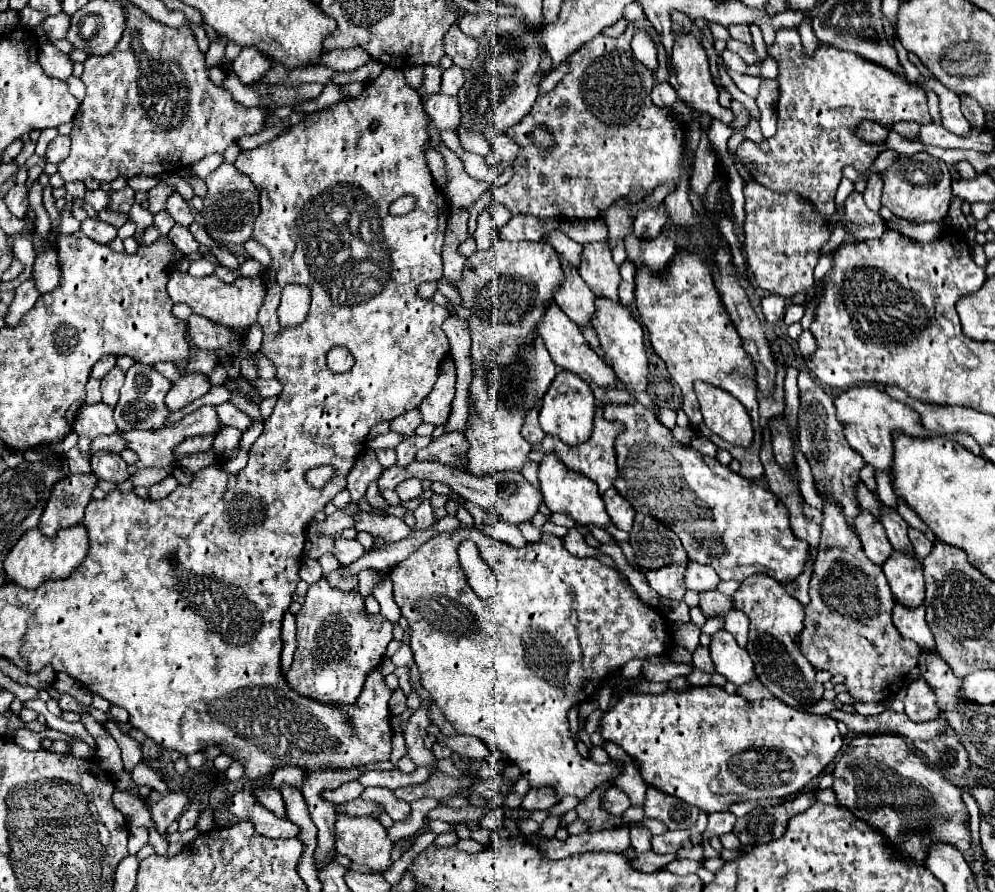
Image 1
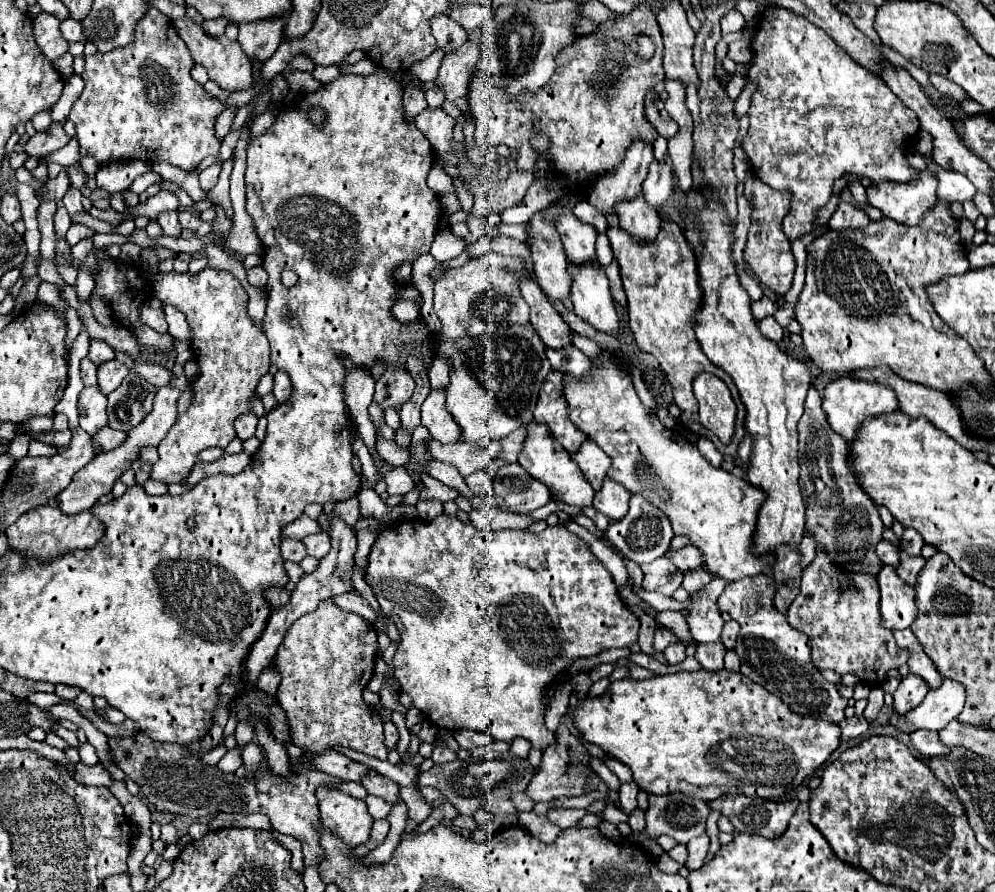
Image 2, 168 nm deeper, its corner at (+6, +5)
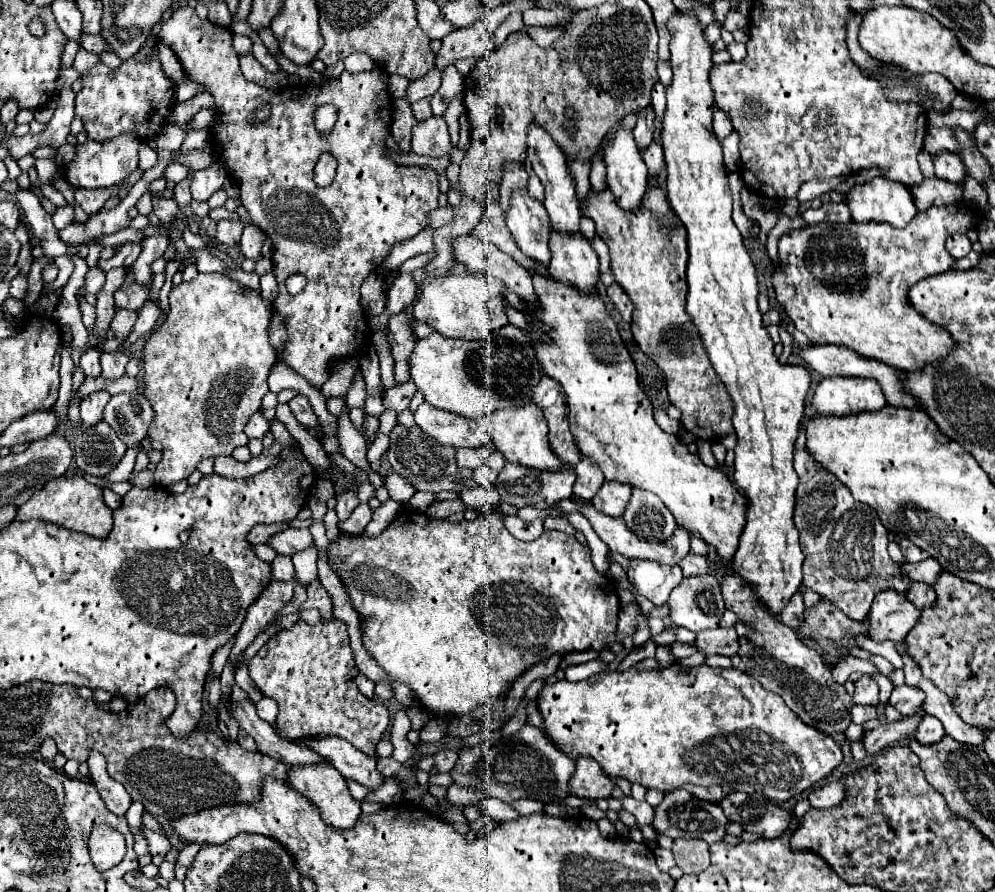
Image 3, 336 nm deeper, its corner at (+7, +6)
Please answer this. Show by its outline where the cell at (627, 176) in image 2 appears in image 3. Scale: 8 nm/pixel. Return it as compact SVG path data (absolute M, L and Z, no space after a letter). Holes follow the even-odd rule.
M648 106L640 112L638 124L634 128L634 140L636 140L636 146L640 152L644 152L654 142L654 110L652 110L652 106Z

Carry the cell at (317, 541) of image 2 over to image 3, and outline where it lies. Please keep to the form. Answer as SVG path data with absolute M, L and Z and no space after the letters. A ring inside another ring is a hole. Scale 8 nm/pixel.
M288 528L284 532L280 532L276 538L272 538L270 546L284 556L294 556L294 552L306 550L314 544L312 534L308 528Z

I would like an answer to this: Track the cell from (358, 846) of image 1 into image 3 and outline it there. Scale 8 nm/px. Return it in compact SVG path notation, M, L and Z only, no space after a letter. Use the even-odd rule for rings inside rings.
M320 762L320 766L296 766L296 768L292 768L290 786L320 810L320 816L328 826L350 830L360 820L360 802L350 796L350 790L348 790L344 778L328 762Z

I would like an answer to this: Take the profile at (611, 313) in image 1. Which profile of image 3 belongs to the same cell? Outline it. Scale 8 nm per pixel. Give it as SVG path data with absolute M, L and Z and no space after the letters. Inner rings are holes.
M552 230L550 250L552 262L548 270L558 282L576 286L576 290L584 294L596 290L596 284L600 280L600 262L598 254L592 250L586 238Z

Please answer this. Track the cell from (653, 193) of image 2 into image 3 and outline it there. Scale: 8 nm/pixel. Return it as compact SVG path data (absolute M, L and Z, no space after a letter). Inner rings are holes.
M654 140L654 142L652 142L652 146L648 146L648 150L644 150L642 158L644 158L646 166L648 166L648 174L650 174L652 178L658 178L660 170L666 166L666 162L664 162L664 150L662 150L662 144Z

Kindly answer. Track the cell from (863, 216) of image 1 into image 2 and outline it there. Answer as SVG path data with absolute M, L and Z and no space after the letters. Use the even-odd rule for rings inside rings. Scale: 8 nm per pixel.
M839 203L829 219L831 229L863 229L867 223L869 217L849 203Z

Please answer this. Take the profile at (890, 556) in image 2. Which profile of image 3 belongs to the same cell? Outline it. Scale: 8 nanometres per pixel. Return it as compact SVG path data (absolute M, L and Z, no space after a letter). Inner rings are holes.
M926 558L924 562L918 562L918 564L904 562L904 564L900 564L900 570L902 570L910 580L926 582L926 584L932 586L932 582L936 580L936 574L940 574L942 566L936 562L936 558Z

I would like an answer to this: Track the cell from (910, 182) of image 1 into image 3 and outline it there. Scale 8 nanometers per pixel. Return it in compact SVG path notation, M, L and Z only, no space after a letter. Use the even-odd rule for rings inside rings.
M874 178L846 196L846 204L856 222L880 220L892 226L906 226L918 212L910 186L888 178Z

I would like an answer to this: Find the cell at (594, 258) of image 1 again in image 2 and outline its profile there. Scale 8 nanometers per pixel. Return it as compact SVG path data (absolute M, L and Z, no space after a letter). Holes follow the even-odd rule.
M565 211L561 215L557 215L557 223L555 223L559 235L561 235L561 243L565 249L565 255L571 263L579 265L579 263L587 263L587 261L595 261L595 239L597 233L591 225L579 221L573 211Z

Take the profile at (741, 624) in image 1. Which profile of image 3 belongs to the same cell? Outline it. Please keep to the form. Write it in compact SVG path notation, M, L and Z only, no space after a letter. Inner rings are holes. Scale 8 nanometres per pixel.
M714 628L696 634L696 646L702 654L732 656L738 652L738 634L734 628Z

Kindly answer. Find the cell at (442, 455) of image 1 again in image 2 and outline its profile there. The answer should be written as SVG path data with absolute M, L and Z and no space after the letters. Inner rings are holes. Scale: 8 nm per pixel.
M429 441L429 451L437 461L453 465L463 477L471 475L479 469L485 469L499 453L501 445L497 441L489 443L439 443L439 441Z

